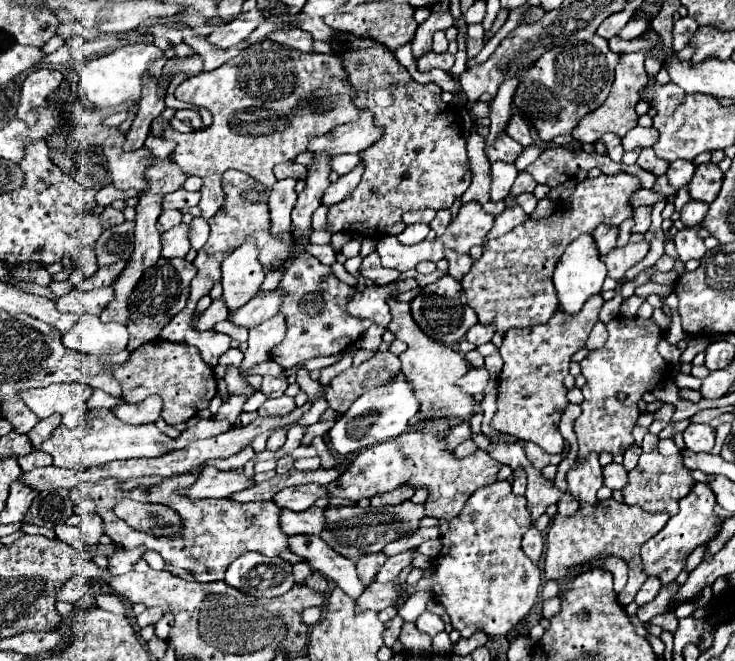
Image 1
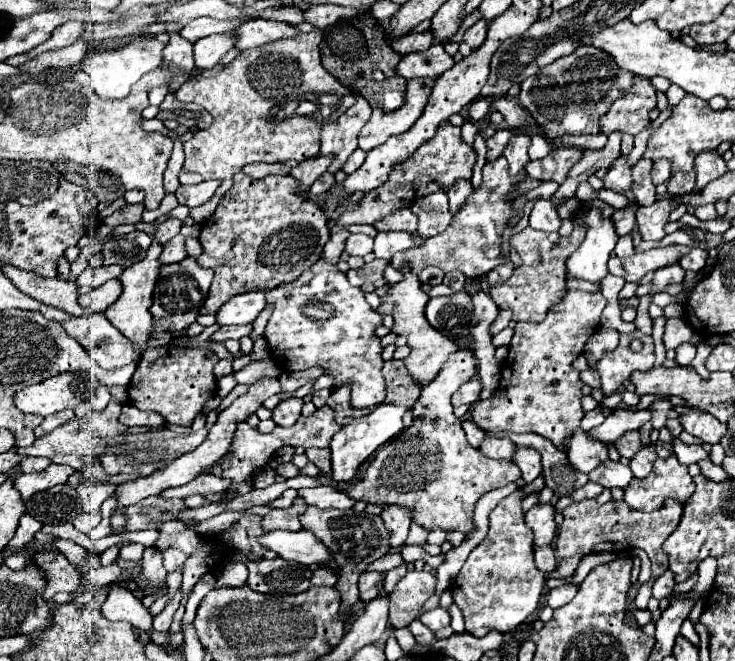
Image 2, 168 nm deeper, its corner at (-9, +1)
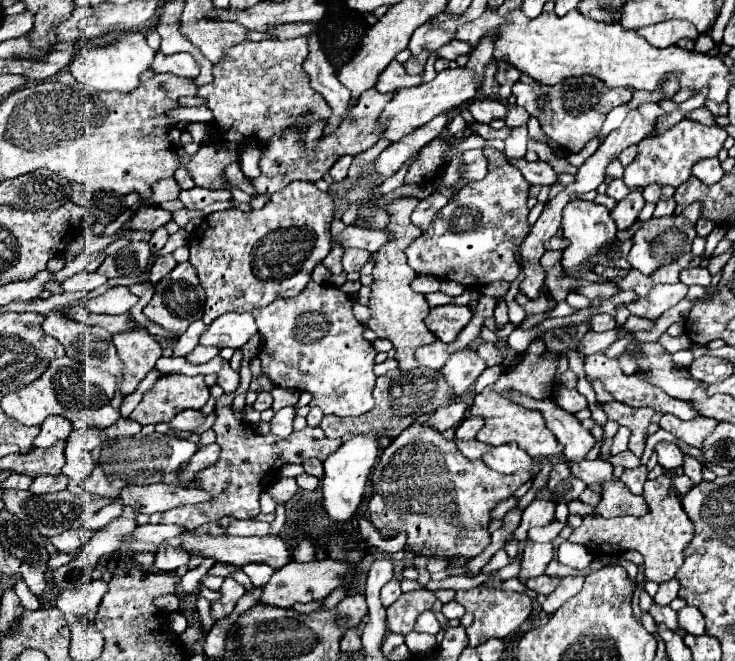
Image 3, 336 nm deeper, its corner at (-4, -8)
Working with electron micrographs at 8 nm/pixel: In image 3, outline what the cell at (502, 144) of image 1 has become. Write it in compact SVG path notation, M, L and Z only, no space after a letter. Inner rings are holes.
M474 149L474 151L464 151L462 155L464 163L466 163L466 171L464 171L464 177L466 179L482 179L486 175L486 167L488 167L488 161L484 159L484 151L482 149Z

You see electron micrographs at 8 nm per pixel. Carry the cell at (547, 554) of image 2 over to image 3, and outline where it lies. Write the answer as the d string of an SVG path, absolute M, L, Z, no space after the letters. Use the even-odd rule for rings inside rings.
M540 575L536 579L528 579L528 583L526 583L528 589L542 593L542 595L552 593L558 585L560 585L560 577L550 577L550 575Z

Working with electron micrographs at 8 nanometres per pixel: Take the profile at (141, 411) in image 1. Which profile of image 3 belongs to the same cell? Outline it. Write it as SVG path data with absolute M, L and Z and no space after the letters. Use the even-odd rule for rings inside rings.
M122 417L112 427L106 427L104 433L106 433L108 439L114 439L114 437L122 437L122 435L136 435L136 433L140 433L140 429L142 429L140 423Z

